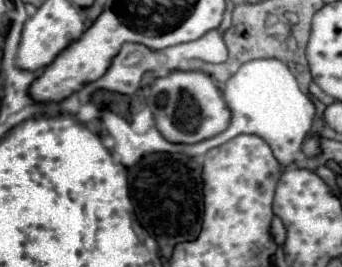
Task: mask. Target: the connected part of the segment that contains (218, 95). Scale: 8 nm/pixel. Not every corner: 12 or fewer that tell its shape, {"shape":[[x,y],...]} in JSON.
{"shape":[[203,71],[157,77],[147,105],[173,143],[201,143],[231,121]]}

